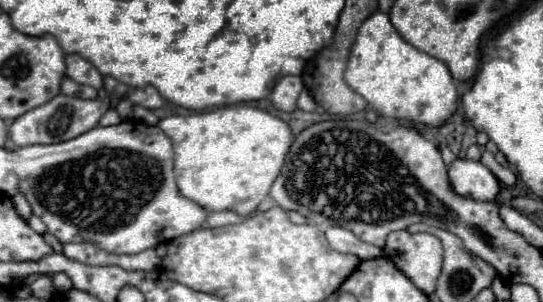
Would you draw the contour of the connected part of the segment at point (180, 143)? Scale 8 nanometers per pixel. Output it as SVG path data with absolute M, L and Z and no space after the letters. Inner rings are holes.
M249 105L171 115L159 127L173 141L179 193L207 211L233 211L241 217L251 215L269 195L293 141L285 121Z

